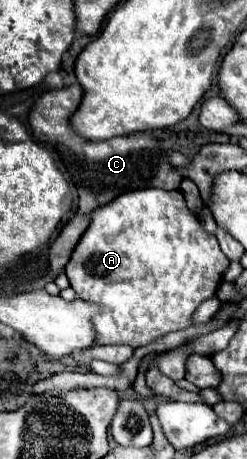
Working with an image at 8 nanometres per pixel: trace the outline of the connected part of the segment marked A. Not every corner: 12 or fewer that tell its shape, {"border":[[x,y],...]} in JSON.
{"border":[[180,191],[90,213],[66,265],[96,345],[190,327],[230,259]]}

